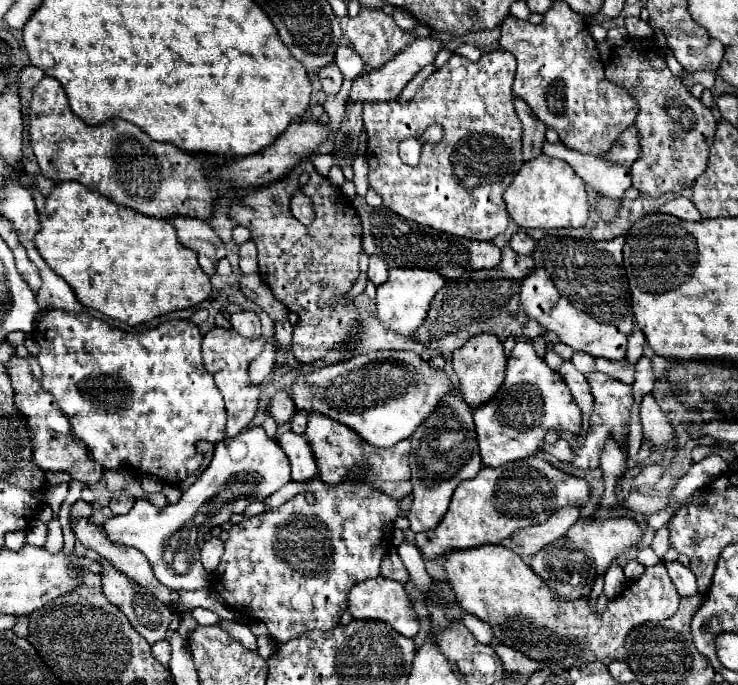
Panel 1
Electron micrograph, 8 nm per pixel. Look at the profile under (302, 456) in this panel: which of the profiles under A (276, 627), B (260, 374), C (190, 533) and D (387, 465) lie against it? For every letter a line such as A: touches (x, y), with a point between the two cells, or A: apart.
A: touches (309, 479)
B: apart
C: touches (287, 458)
D: touches (312, 453)

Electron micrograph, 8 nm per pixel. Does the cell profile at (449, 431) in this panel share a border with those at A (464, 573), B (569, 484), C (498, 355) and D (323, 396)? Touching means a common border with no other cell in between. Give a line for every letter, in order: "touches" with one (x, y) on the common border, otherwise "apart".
A: apart
B: touches (450, 501)
C: touches (465, 399)
D: touches (431, 413)

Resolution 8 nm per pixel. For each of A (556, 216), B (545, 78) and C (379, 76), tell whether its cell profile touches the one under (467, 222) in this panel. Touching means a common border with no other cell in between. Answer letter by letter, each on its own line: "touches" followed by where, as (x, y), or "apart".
A: touches (505, 191)
B: touches (516, 67)
C: touches (380, 101)

